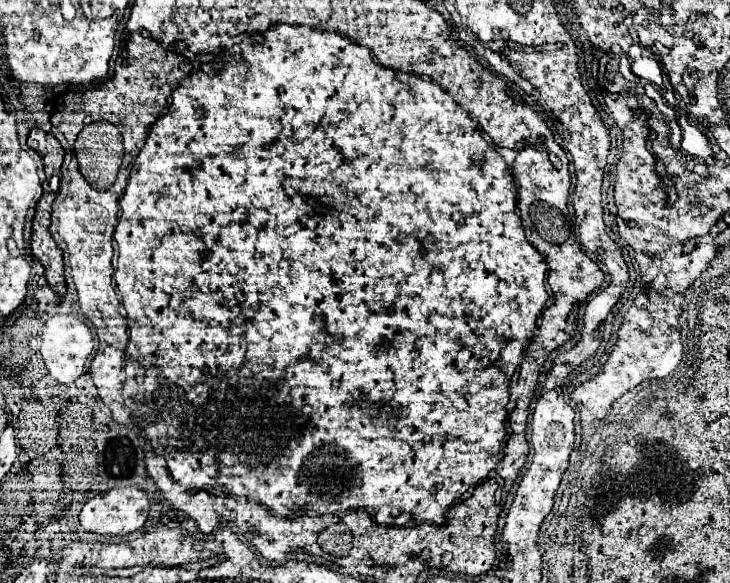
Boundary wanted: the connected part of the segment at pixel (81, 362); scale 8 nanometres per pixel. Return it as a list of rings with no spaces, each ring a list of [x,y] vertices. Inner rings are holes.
[[[59,316],[59,318],[51,318],[39,338],[39,350],[41,350],[41,356],[45,360],[45,366],[49,368],[49,372],[53,374],[55,380],[63,382],[63,384],[71,384],[75,382],[83,372],[87,372],[91,384],[95,386],[93,382],[93,376],[91,376],[91,362],[99,350],[99,336],[97,336],[97,330],[93,326],[93,322],[81,322],[73,316]]]

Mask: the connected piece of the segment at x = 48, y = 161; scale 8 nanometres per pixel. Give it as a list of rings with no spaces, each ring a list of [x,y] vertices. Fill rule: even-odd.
[[[31,130],[27,144],[43,158],[45,162],[45,174],[47,178],[51,176],[61,176],[61,162],[63,162],[63,146],[59,140],[55,140],[51,134],[43,130]]]

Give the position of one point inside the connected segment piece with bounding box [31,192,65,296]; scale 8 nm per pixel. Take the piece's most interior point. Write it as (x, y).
(44, 247)

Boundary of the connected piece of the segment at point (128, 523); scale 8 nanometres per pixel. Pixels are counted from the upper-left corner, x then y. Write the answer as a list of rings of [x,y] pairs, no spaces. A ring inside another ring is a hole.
[[[127,486],[121,490],[109,490],[105,494],[93,496],[83,506],[79,520],[87,532],[95,532],[101,536],[119,536],[119,534],[131,534],[131,532],[139,530],[145,524],[147,514],[149,514],[147,494],[143,490],[139,490],[137,486]]]

